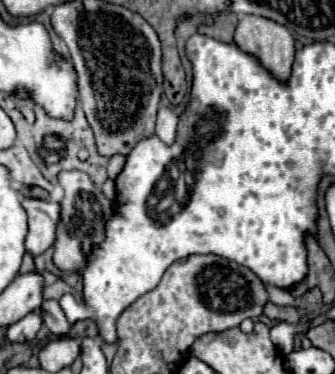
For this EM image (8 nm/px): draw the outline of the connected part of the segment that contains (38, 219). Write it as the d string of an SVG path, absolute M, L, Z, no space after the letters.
M23 198L23 208L29 216L29 234L25 240L27 252L39 256L57 240L57 224L61 222L61 204L37 198Z

